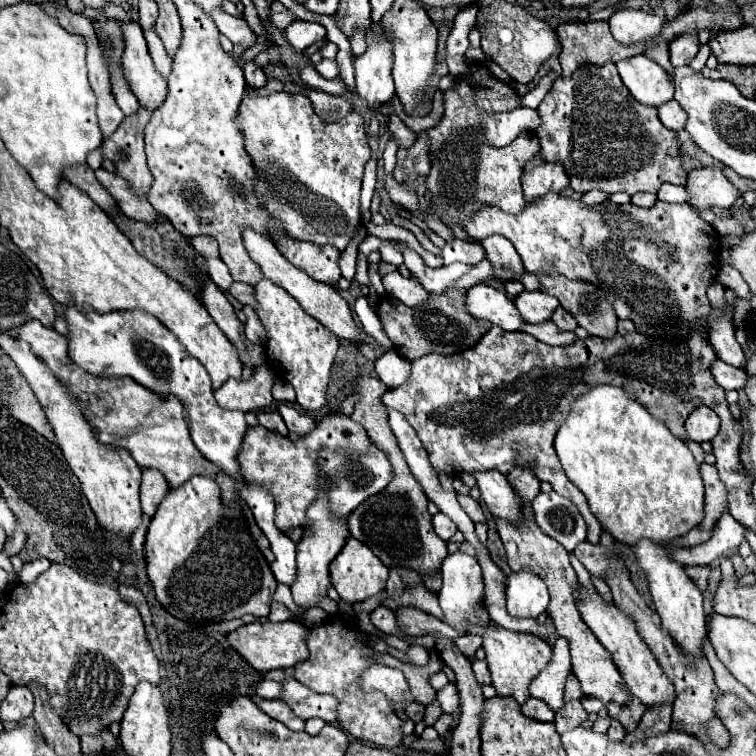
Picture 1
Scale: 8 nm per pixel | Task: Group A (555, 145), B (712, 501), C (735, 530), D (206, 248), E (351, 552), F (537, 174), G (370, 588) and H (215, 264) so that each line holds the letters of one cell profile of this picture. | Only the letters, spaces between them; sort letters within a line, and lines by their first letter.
A
B
C
D
E G
F
H

